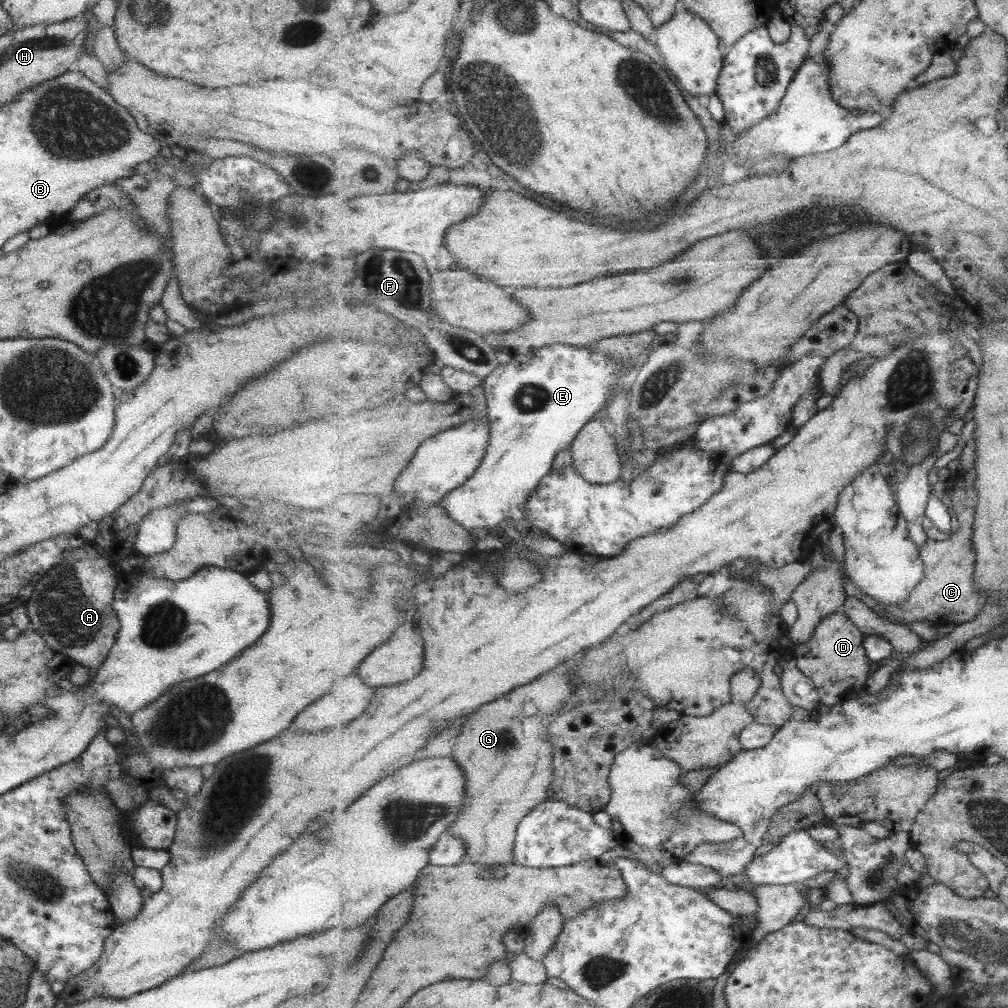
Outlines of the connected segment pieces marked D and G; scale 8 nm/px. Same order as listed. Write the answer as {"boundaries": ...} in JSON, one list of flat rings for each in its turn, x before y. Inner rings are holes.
{"boundaries":[[[839,610,825,617,817,626,809,642,793,644,790,653,795,657,799,670,815,684,820,702,831,707,851,699,861,699,867,694,867,680,871,676,871,659,864,647,865,634]],[[577,659,569,660,569,664,564,662,563,667,559,667,557,670,545,673,544,675,537,677,535,681,529,684,517,687,515,690,507,693,500,699,495,700,495,702,484,704,478,709,479,712,471,713,467,716,465,726,463,726,463,730,461,730,459,738,457,738,459,742,457,742,457,746,455,746,453,758,459,762,461,770,465,772,465,779,468,780,468,784,465,785,466,790,463,810,460,812,459,819,457,819,457,821,449,827,448,831,453,833,456,837,459,836,459,838,462,838,465,841,465,844,467,845,467,852,469,852,469,856,471,856,471,860,473,860,473,862,485,865,486,867,497,867,503,864,509,864,507,860,515,860,516,838,521,822,523,822,525,816,527,816,538,804,544,803,550,799,555,771,553,766,554,746,548,740,548,723,553,720,555,715,563,712,564,707,570,698,575,697,575,690,578,688,576,685,575,663,577,663]]]}

